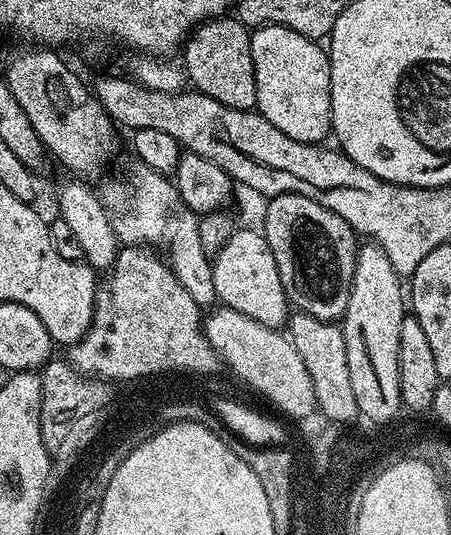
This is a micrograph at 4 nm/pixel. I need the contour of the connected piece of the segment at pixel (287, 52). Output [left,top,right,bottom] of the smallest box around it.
[250,23,332,144]

